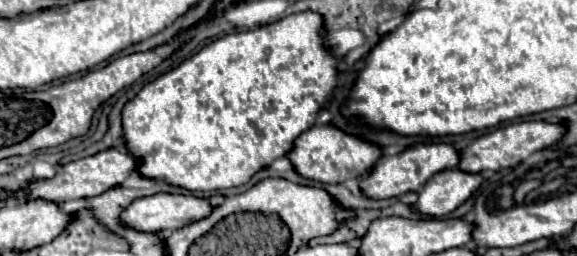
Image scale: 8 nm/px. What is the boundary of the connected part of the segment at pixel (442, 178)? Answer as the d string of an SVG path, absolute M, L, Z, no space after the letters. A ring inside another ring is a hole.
M460 168L442 170L440 174L434 174L424 188L418 192L418 200L412 204L416 212L440 218L452 210L456 210L460 204L464 204L468 198L472 198L478 188L482 186L484 178L482 174L464 172Z

